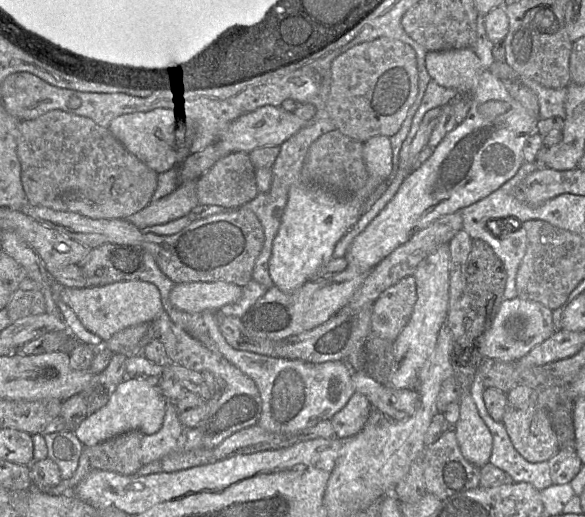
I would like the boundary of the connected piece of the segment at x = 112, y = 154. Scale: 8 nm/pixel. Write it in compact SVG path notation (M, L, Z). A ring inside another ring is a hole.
M51 110L36 119L20 121L16 142L22 185L31 205L94 219L125 219L151 202L158 173L130 153L107 127L97 125L90 118Z

